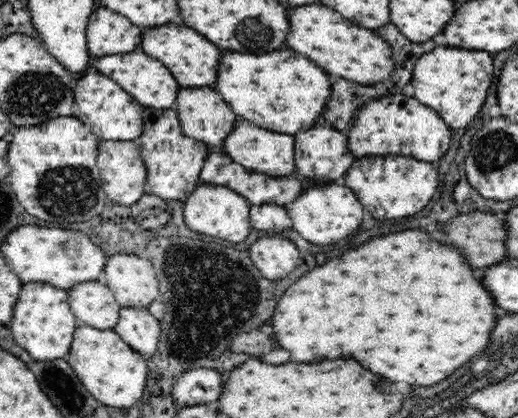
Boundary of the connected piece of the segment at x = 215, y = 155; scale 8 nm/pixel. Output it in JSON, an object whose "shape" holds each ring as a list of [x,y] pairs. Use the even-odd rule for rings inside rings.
{"shape":[[[224,151],[210,152],[201,169],[200,183],[203,184],[224,184],[233,188],[233,191],[240,192],[248,200],[251,206],[261,206],[262,204],[286,204],[296,201],[303,191],[303,177],[297,175],[297,171],[290,172],[289,175],[272,176],[262,172],[249,171],[241,164],[235,163]]]}

